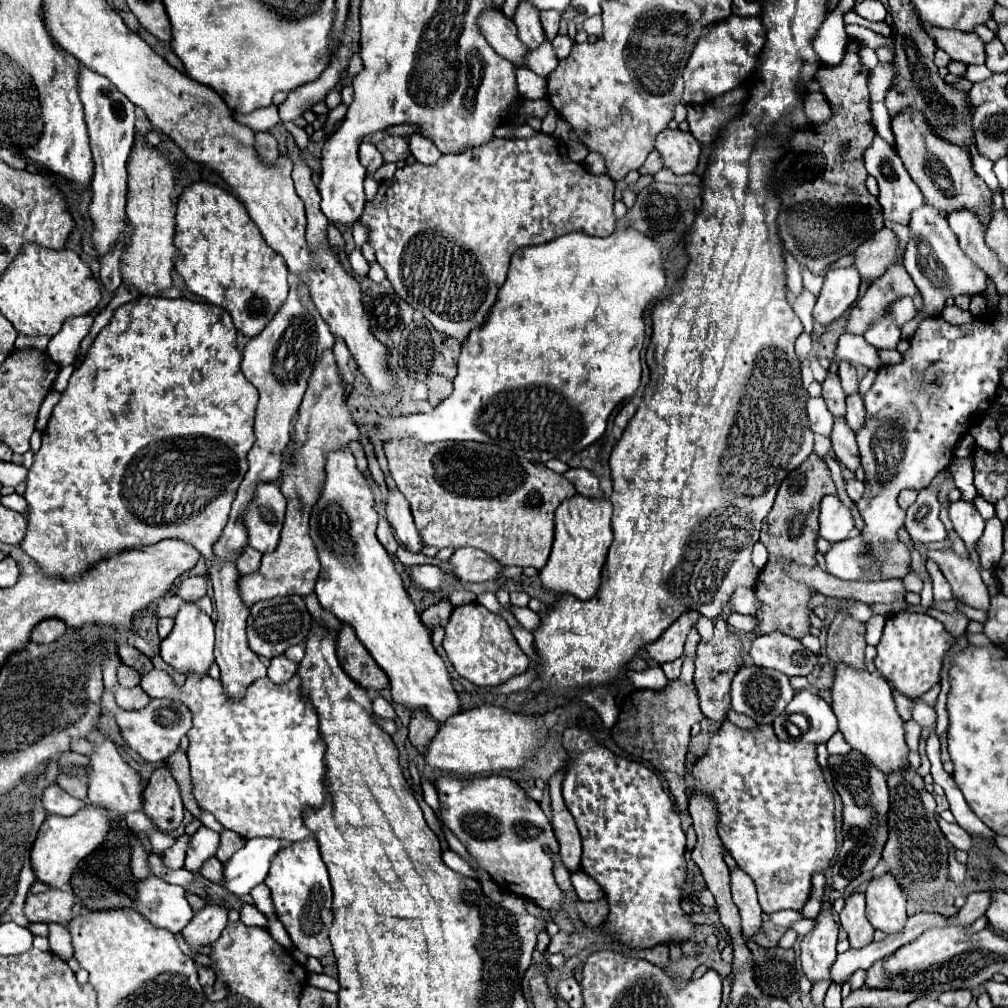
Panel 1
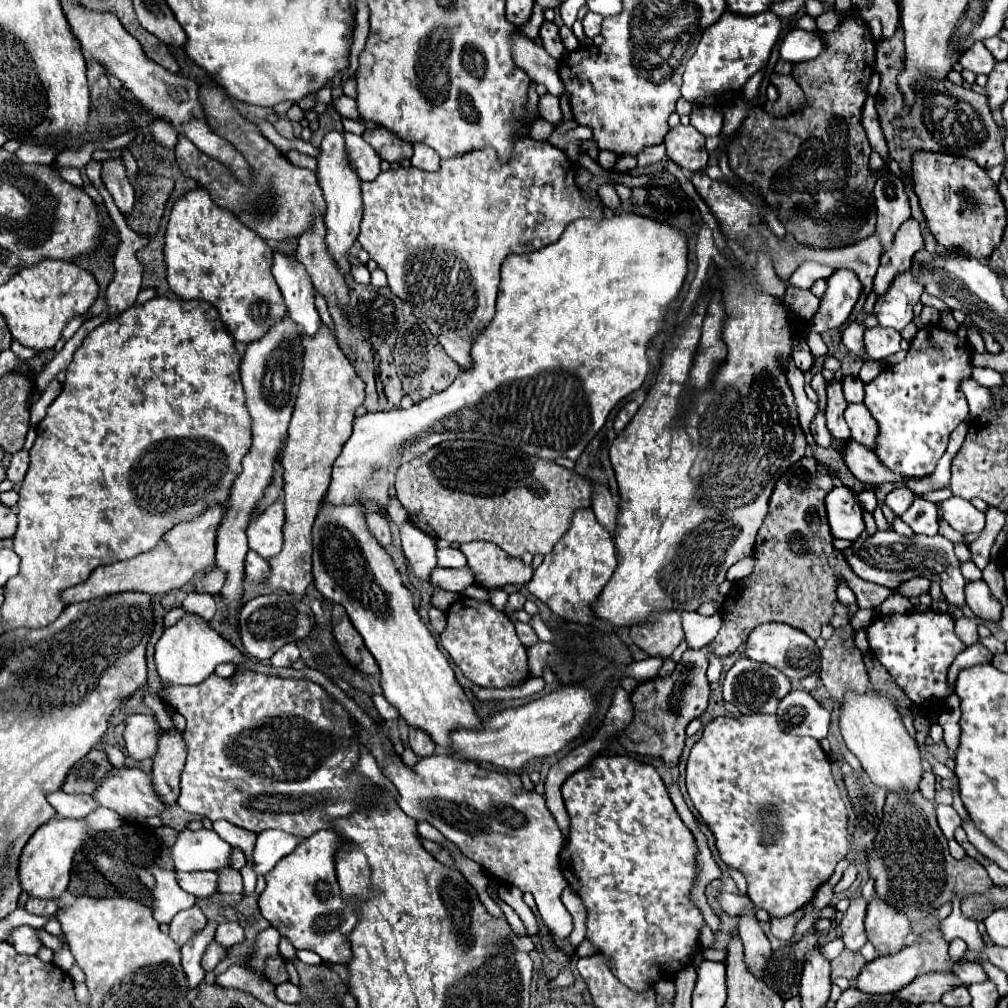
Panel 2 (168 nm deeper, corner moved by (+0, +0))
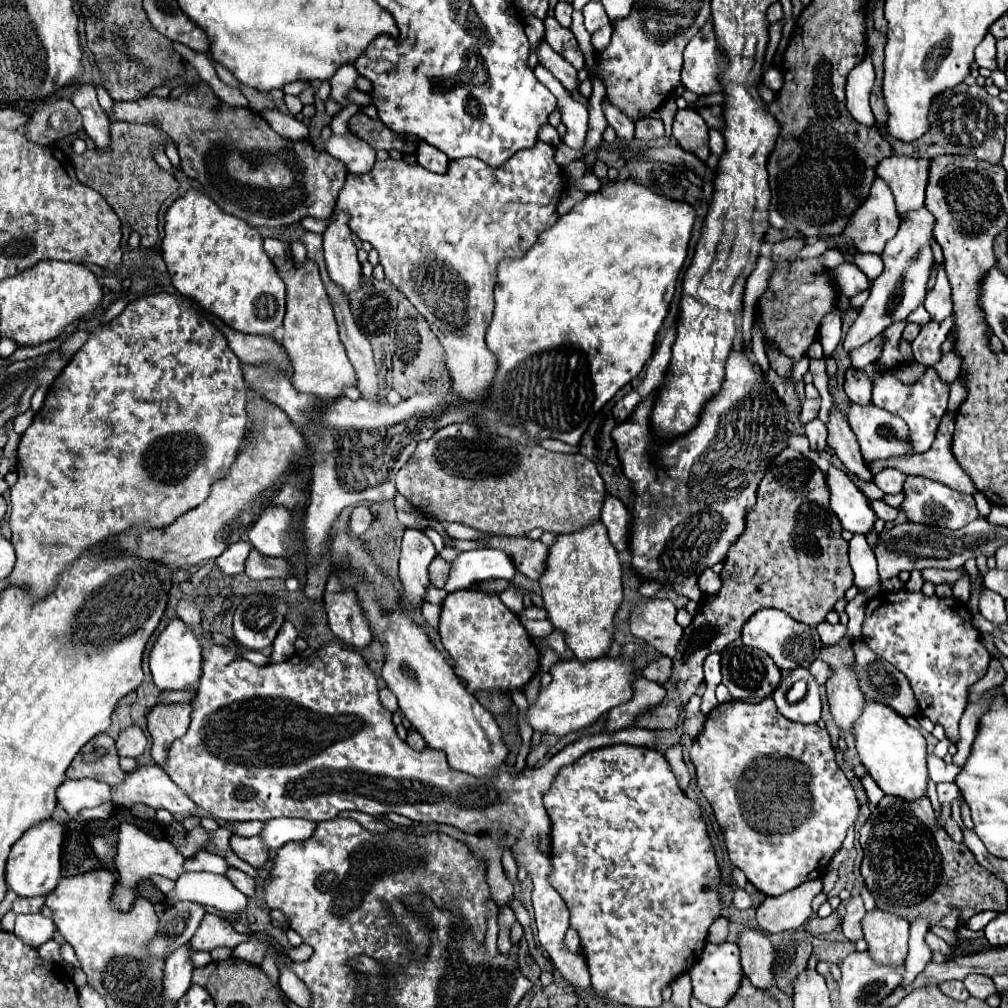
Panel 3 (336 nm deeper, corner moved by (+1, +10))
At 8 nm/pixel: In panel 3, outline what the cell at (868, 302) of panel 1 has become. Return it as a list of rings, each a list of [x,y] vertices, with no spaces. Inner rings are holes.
[[[889,156],[877,164],[877,176],[889,184],[901,214],[923,206],[929,162],[929,158]]]

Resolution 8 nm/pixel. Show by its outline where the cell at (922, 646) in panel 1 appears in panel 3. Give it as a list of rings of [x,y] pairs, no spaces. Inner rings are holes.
[[[883,590],[875,598],[865,604],[865,622],[863,622],[863,640],[865,644],[883,660],[891,662],[897,670],[901,670],[919,704],[919,712],[929,718],[933,724],[941,724],[945,728],[945,736],[957,744],[959,742],[959,718],[965,712],[969,700],[969,688],[981,680],[989,668],[991,654],[981,642],[979,630],[971,622],[969,608],[959,602],[957,598],[939,598],[939,596],[925,596],[923,592],[887,592]]]

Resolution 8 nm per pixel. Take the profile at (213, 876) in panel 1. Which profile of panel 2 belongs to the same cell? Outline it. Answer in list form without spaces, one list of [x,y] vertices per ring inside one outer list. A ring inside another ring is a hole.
[[[222,868],[222,870],[218,870],[218,892],[244,894],[240,872],[234,870],[234,868]]]

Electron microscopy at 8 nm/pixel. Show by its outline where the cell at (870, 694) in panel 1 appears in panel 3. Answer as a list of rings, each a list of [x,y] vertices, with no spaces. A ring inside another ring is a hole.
[[[877,702],[865,704],[855,728],[857,730],[853,734],[857,740],[861,762],[887,796],[897,796],[905,802],[913,802],[927,796],[927,750],[925,738],[919,730],[911,728],[903,716],[893,712],[893,708]]]

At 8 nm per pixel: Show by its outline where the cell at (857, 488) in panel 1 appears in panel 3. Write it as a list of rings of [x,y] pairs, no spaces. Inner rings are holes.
[[[873,500],[873,502],[871,502],[871,508],[873,508],[875,514],[877,514],[881,520],[885,520],[885,522],[893,522],[893,520],[897,518],[897,510],[891,508],[891,506],[887,506],[887,504],[883,504],[881,500]]]

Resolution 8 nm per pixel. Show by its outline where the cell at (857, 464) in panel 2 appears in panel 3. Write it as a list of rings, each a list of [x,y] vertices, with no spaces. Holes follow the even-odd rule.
[[[945,414],[943,418],[941,418],[941,424],[939,424],[939,428],[937,428],[937,436],[935,436],[935,442],[933,442],[933,446],[929,448],[929,452],[925,452],[925,454],[915,454],[915,456],[907,456],[907,458],[893,458],[893,460],[879,460],[879,462],[871,462],[871,464],[867,464],[869,466],[869,470],[873,472],[873,474],[877,474],[879,470],[883,470],[883,468],[887,468],[887,466],[891,466],[891,468],[899,468],[903,474],[911,474],[911,476],[925,476],[925,478],[931,478],[931,480],[937,480],[937,482],[941,482],[941,484],[947,484],[949,488],[953,488],[953,490],[957,490],[957,492],[961,492],[961,494],[975,494],[977,492],[977,488],[973,488],[973,482],[971,482],[971,478],[969,478],[969,474],[967,472],[963,472],[963,468],[957,464],[957,460],[955,460],[955,456],[953,456],[953,452],[951,449],[951,442],[953,437],[953,416],[951,414]]]

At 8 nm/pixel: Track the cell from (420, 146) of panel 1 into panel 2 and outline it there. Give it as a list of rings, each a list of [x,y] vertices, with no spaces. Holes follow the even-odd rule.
[[[418,142],[418,144],[414,144],[412,166],[420,168],[420,170],[426,170],[426,172],[436,172],[440,168],[440,156],[436,154],[436,150]]]

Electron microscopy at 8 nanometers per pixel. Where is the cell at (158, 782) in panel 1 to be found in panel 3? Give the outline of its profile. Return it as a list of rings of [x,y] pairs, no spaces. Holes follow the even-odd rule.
[[[155,704],[147,712],[147,730],[153,738],[151,756],[163,766],[173,740],[181,738],[189,728],[191,704]]]

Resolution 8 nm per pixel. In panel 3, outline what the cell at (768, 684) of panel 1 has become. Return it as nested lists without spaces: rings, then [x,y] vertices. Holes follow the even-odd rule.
[[[733,644],[721,654],[721,684],[727,686],[729,694],[735,700],[747,700],[747,702],[759,702],[773,694],[781,680],[781,670],[775,666],[775,662],[761,650],[749,648],[745,644]]]

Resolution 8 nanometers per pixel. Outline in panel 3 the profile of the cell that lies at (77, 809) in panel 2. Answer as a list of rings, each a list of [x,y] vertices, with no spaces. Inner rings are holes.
[[[67,778],[57,788],[57,800],[69,816],[75,816],[83,808],[95,808],[103,802],[109,802],[111,786],[99,780],[91,780],[91,778],[81,778],[81,780]]]

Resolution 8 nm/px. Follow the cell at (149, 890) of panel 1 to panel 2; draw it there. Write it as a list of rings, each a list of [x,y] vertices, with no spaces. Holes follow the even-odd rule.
[[[154,864],[150,868],[156,878],[156,886],[152,890],[152,894],[154,894],[154,904],[152,904],[154,920],[160,924],[168,924],[180,910],[194,906],[196,898],[178,886],[174,872],[160,870]]]

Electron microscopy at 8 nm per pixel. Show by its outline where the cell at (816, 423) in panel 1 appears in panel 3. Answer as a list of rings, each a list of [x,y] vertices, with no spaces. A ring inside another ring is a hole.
[[[819,418],[805,424],[805,436],[809,438],[809,446],[811,446],[813,452],[825,450],[825,446],[827,446],[827,428]]]

